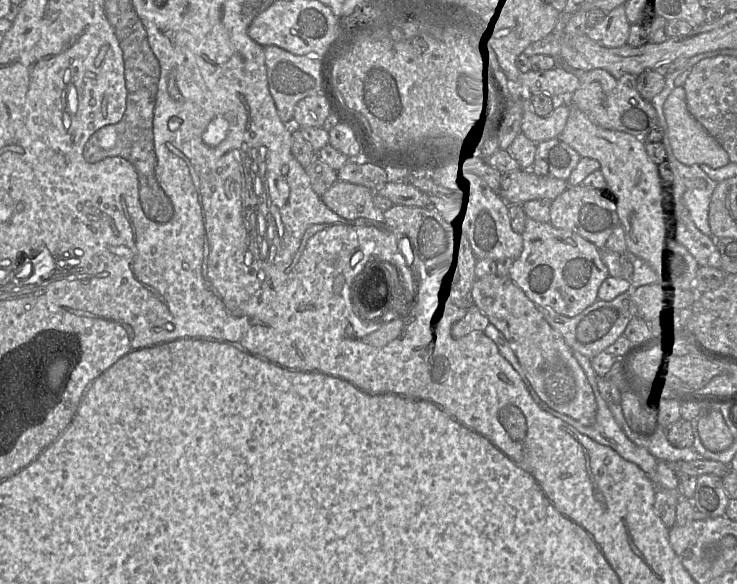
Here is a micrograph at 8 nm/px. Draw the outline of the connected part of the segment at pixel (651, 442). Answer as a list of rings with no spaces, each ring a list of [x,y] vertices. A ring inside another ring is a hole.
[[[608,404],[608,407],[625,435],[635,444],[647,448],[658,461],[677,463],[704,459],[693,446],[677,448],[671,445],[666,435],[666,429],[663,427],[658,426],[652,433],[633,430],[624,418],[621,404]]]

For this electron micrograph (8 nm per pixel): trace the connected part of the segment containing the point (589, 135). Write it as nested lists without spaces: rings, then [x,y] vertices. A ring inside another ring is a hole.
[[[571,106],[559,139],[581,158],[590,158],[599,163],[599,170],[606,182],[604,188],[617,198],[616,213],[624,231],[627,252],[641,258],[651,267],[657,277],[657,284],[672,289],[694,290],[698,265],[675,236],[678,222],[677,198],[659,178],[658,165],[650,161],[643,140],[602,128]]]

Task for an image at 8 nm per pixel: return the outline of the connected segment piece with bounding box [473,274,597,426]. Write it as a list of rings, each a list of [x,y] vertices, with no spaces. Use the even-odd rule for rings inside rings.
[[[495,274],[483,276],[474,284],[473,301],[489,322],[504,335],[539,399],[583,426],[592,426],[596,421],[597,403],[572,349],[510,277]]]

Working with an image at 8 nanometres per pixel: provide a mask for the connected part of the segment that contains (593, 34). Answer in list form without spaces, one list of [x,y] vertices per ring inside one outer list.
[[[619,6],[586,31],[586,36],[594,43],[605,48],[625,45],[630,23],[625,19],[624,9]]]

